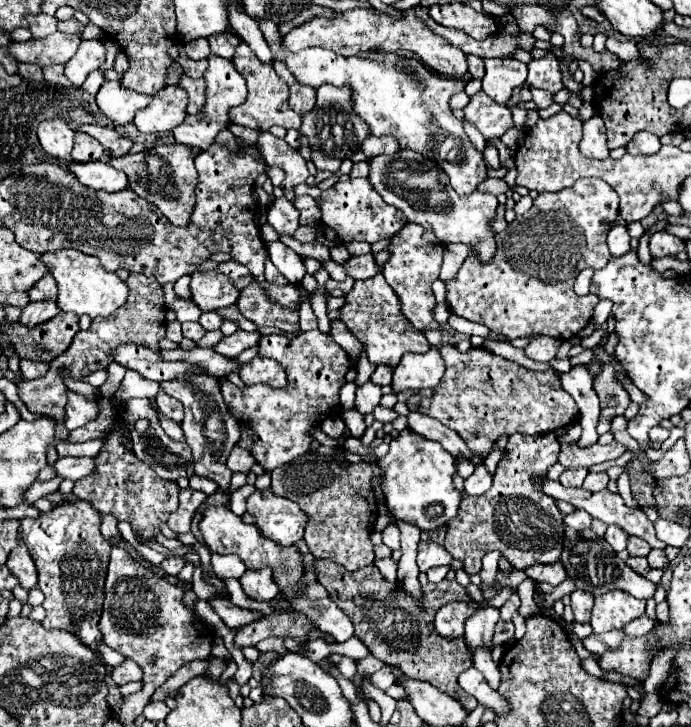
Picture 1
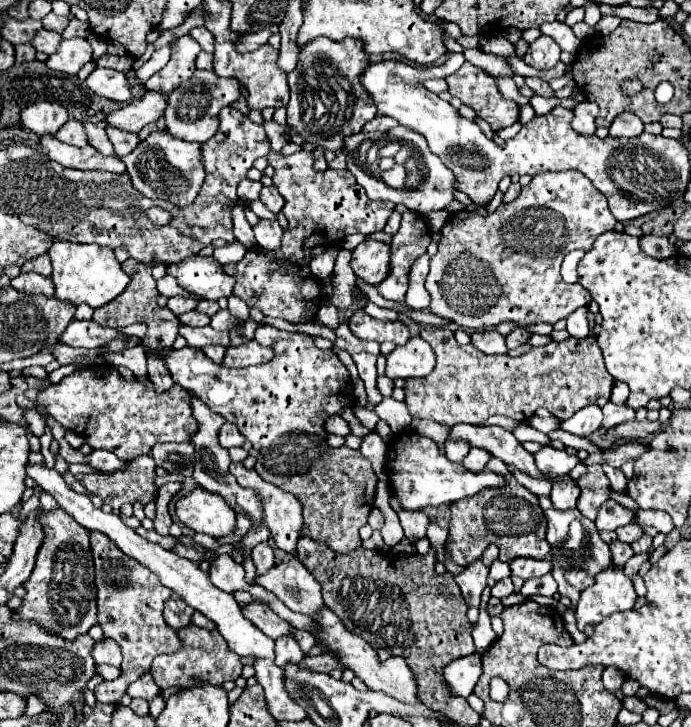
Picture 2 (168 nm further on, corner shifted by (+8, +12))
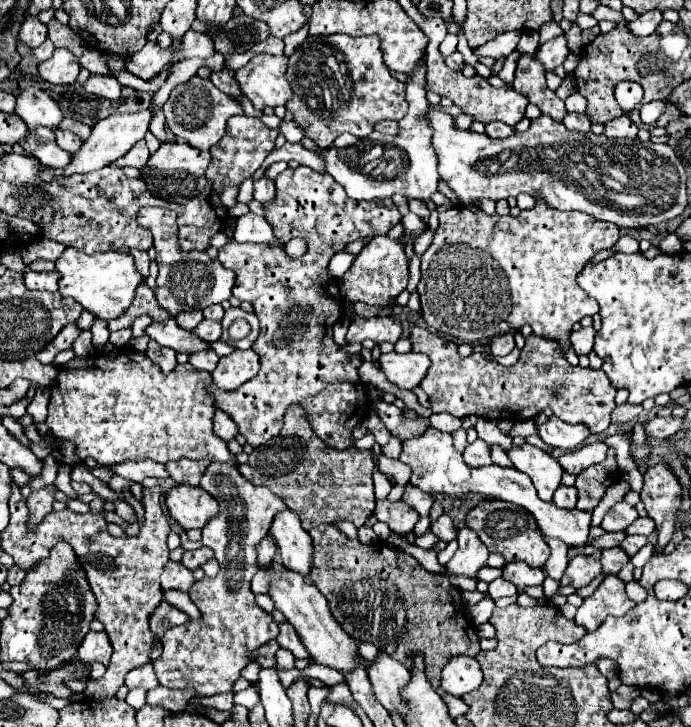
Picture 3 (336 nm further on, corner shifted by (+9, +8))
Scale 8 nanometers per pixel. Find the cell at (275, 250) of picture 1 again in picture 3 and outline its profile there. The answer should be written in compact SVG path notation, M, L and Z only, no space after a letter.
M247 212L235 220L235 240L237 242L265 242L275 244L273 228L259 214Z

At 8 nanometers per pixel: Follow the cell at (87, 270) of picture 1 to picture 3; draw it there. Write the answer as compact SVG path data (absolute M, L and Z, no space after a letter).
M67 248L55 264L57 264L57 272L61 274L59 292L65 298L69 296L75 298L85 310L89 310L91 314L103 320L113 320L121 316L131 306L139 284L145 282L139 270L135 268L135 258L131 254L103 252L89 256L75 248Z

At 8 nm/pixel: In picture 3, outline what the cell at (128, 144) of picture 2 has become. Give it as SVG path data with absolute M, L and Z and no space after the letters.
M139 140L121 160L115 160L113 164L119 166L119 168L125 168L125 166L131 166L131 168L145 168L145 166L147 166L147 160L149 160L147 144L145 144L145 140Z

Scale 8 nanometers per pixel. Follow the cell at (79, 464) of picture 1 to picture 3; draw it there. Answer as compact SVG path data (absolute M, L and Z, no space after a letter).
M141 460L141 462L127 462L127 464L117 464L115 468L111 468L115 474L127 478L127 480L135 480L141 482L149 476L153 478L169 478L169 472L165 468L165 464L153 462L153 460Z

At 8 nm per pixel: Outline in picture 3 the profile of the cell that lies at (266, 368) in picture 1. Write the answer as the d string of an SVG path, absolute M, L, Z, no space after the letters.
M233 350L221 358L217 368L211 372L213 382L219 390L231 392L251 380L259 372L259 356L253 350Z

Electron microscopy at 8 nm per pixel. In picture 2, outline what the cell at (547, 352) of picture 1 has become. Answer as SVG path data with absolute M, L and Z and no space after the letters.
M514 328L508 336L506 336L506 346L508 346L508 350L514 350L514 348L518 348L518 346L522 346L522 344L526 344L528 340L530 340L530 336L532 336L532 332L530 330L526 330L526 328Z

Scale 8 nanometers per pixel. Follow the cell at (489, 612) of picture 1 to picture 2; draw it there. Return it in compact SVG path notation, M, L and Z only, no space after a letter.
M480 560L472 562L466 566L466 570L458 576L454 576L460 590L462 590L462 596L466 600L468 606L480 606L480 598L482 598L482 590L488 586L486 580L488 580L488 566L484 566Z

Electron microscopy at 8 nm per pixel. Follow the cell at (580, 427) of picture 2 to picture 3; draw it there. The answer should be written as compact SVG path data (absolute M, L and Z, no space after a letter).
M551 416L545 424L535 424L535 428L537 428L539 438L545 444L549 444L553 448L561 448L561 450L575 450L589 436L587 428L583 428L579 424L573 424L573 426L565 424L557 416Z

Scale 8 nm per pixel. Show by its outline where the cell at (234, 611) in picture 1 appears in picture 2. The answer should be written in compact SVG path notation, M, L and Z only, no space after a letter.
M248 602L242 610L242 614L252 622L256 624L266 636L270 638L280 638L284 634L290 634L290 624L284 622L280 616L276 616L266 604L260 604L260 602Z

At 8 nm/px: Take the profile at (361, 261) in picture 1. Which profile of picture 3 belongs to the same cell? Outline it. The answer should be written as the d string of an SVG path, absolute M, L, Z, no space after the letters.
M375 236L359 254L355 264L341 276L339 288L341 298L347 302L365 302L369 306L389 306L409 282L409 260L405 256L405 246L401 240L393 240L389 236Z

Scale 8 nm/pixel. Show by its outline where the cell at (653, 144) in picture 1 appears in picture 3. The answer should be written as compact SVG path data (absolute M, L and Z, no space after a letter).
M621 116L621 118L613 118L611 122L607 122L603 134L607 138L635 138L637 126L631 122L629 116Z

